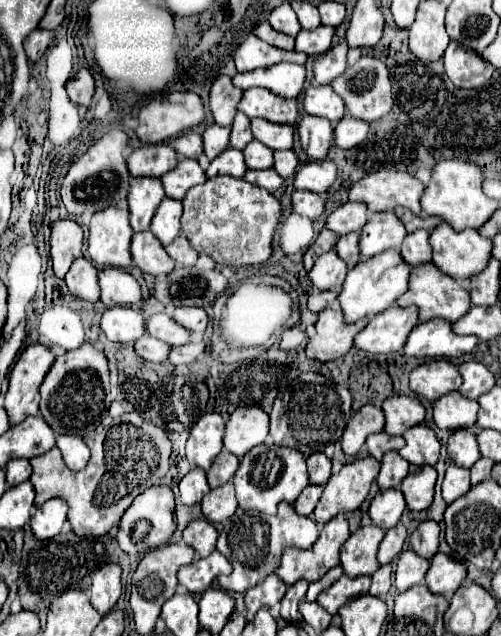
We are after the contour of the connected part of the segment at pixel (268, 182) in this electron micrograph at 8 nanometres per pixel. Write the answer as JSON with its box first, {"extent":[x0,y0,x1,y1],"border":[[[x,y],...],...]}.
{"extent":[244,168,284,192],"border":[[[268,168],[268,170],[246,170],[244,180],[252,182],[252,184],[256,184],[256,186],[268,190],[268,192],[278,190],[282,186],[282,182],[284,182],[272,168]]]}

